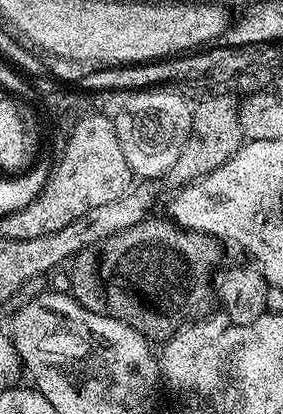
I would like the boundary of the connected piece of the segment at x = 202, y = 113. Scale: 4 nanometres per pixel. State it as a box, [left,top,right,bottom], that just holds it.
[169,94,245,186]

